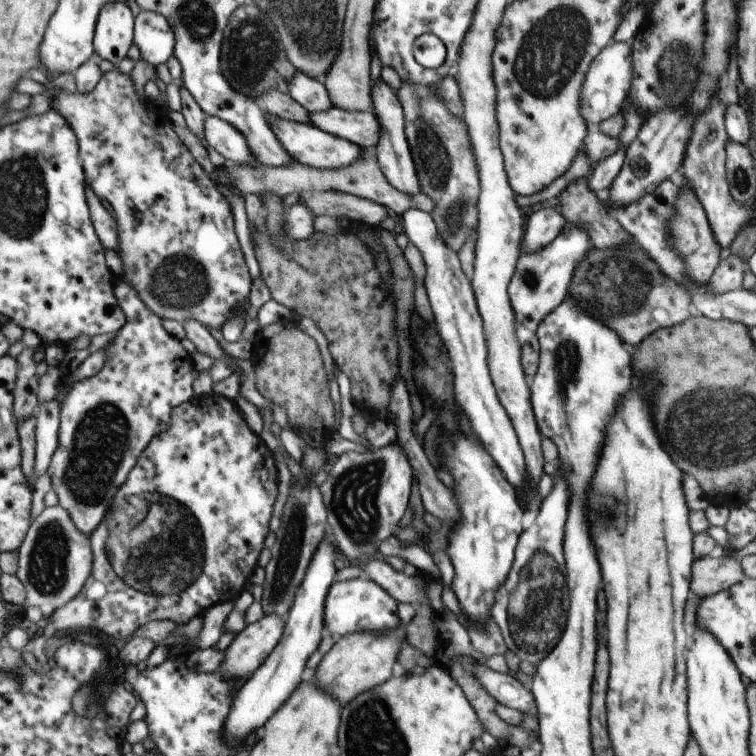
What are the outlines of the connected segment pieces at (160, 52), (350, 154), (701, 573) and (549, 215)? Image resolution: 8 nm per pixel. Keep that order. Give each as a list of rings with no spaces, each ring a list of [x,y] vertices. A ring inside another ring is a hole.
[[[141,11],[135,20],[135,44],[141,59],[156,68],[175,54],[175,32],[167,17],[154,11]]]
[[[277,117],[271,129],[276,135],[276,138],[280,140],[280,144],[284,146],[284,150],[290,154],[294,161],[314,168],[332,169],[350,166],[362,154],[362,150],[360,150],[361,146],[349,140],[344,140],[339,136],[328,134],[311,124],[294,122],[294,120],[284,120],[284,118]]]
[[[719,553],[695,559],[691,573],[692,596],[698,598],[728,590],[745,577],[740,567],[740,559]]]
[[[553,203],[550,208],[542,208],[534,212],[526,224],[526,232],[522,238],[522,252],[532,254],[546,248],[556,240],[567,225],[566,218],[558,212]]]

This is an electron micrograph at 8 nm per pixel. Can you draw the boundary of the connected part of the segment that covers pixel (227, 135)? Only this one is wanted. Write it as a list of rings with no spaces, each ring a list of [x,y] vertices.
[[[207,116],[204,124],[204,138],[207,144],[216,152],[220,152],[229,163],[254,164],[257,162],[242,132],[217,116]]]

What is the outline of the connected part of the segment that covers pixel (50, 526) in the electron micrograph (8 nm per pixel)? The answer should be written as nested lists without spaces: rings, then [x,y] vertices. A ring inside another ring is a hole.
[[[63,505],[45,507],[40,516],[33,519],[27,539],[17,551],[18,568],[15,575],[26,589],[22,611],[36,606],[48,617],[58,608],[64,608],[64,604],[71,603],[76,596],[80,596],[84,583],[92,576],[95,556],[90,536],[76,528]]]

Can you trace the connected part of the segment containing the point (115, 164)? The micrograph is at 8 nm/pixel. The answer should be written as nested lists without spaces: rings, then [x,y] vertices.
[[[118,67],[110,72],[102,75],[102,80],[96,84],[96,88],[88,94],[80,94],[80,92],[62,92],[57,96],[57,90],[52,89],[52,98],[50,98],[50,106],[57,110],[63,117],[70,122],[71,127],[75,129],[76,136],[79,137],[80,156],[83,157],[84,172],[87,173],[88,186],[94,190],[94,194],[100,200],[106,200],[112,210],[116,214],[118,229],[118,253],[122,261],[123,274],[118,280],[128,280],[128,286],[132,286],[140,295],[140,300],[147,304],[156,316],[167,320],[176,320],[184,324],[186,320],[196,320],[207,329],[222,330],[224,322],[232,316],[232,312],[236,312],[236,308],[240,308],[240,304],[244,306],[250,298],[250,290],[252,286],[252,278],[248,273],[248,266],[244,260],[244,254],[240,248],[238,237],[234,230],[234,214],[232,208],[222,194],[221,189],[215,181],[208,177],[208,174],[202,169],[202,166],[195,160],[188,148],[180,140],[174,129],[170,128],[169,121],[166,122],[164,116],[160,114],[152,114],[146,108],[145,102],[140,100],[138,92],[136,92],[132,77],[122,74]]]

